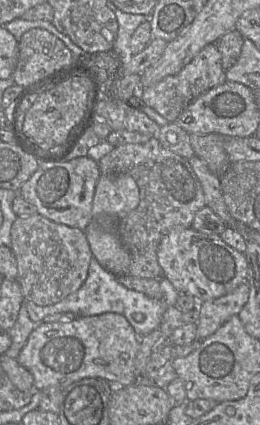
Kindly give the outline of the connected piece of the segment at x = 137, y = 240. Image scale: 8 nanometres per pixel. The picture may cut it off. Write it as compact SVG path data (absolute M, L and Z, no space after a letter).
M156 137L142 144L123 144L98 161L101 175L130 175L137 183L139 205L118 221L117 234L131 256L128 274L161 281L165 276L157 259L161 239L172 230L191 227L198 210L206 206L201 184L188 159L164 148Z

